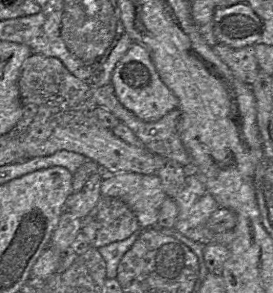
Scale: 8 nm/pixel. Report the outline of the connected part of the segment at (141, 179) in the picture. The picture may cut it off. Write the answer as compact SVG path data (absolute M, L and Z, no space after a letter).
M103 173L100 193L122 200L135 213L141 230L157 226L160 207L165 200L157 174Z

